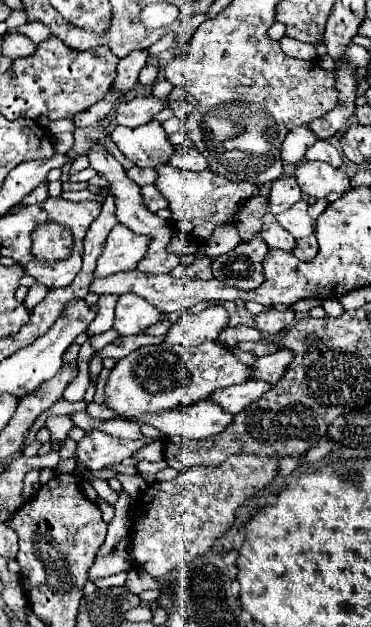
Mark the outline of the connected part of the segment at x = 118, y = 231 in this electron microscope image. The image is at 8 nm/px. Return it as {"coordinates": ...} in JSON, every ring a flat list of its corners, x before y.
{"coordinates":[[116,225,106,239,106,245,98,257,94,277,108,277,120,271,134,271,138,261,148,251,150,237,134,233,124,225]]}

